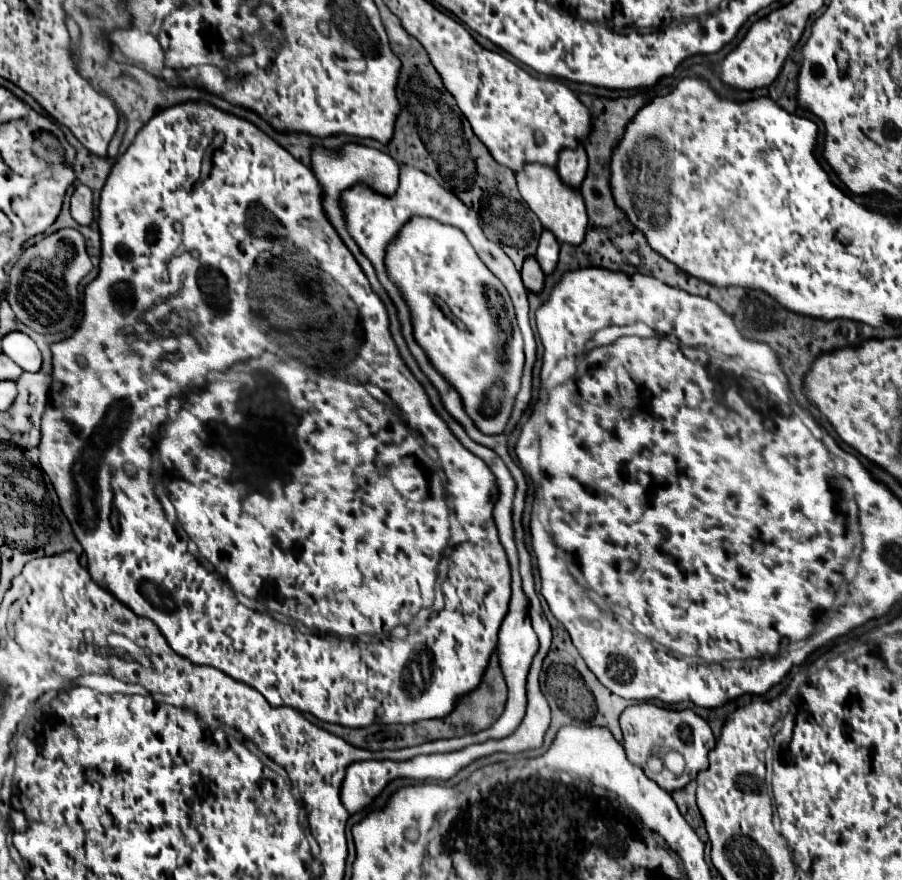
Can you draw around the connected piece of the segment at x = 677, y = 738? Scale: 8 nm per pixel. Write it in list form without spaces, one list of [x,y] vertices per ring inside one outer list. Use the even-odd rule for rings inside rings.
[[[642,702],[642,704],[634,704],[628,706],[622,716],[620,716],[620,728],[624,732],[624,748],[628,754],[628,760],[642,766],[646,770],[646,776],[656,780],[664,790],[674,792],[684,788],[688,782],[692,782],[700,770],[706,770],[708,766],[708,752],[714,748],[716,738],[708,726],[708,722],[704,718],[700,718],[698,714],[694,714],[692,710],[684,708],[684,710],[670,710],[670,708],[662,708],[650,702]],[[671,751],[680,753],[685,762],[686,768],[680,776],[672,774],[670,770],[662,770],[660,774],[648,770],[646,760],[648,756],[658,756],[660,760],[664,760],[664,756]]]

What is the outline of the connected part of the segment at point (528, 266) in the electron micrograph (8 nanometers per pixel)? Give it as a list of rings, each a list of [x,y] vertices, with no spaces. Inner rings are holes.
[[[528,258],[524,262],[522,282],[524,282],[526,290],[530,290],[534,294],[540,294],[542,292],[542,288],[544,288],[544,272],[540,270],[540,264],[536,262],[536,258]]]

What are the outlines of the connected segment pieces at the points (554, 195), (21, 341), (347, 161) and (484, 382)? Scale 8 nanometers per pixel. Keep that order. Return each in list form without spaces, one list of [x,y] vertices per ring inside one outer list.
[[[528,164],[524,172],[516,174],[516,180],[518,180],[520,194],[526,200],[526,204],[530,206],[530,210],[538,216],[542,226],[556,236],[556,240],[560,244],[578,246],[584,240],[588,216],[586,216],[582,194],[570,186],[564,186],[554,168],[542,166],[542,164],[534,164],[534,166]]]
[[[18,330],[8,332],[2,338],[2,352],[26,372],[36,372],[42,366],[42,354],[36,342],[24,332],[18,332]]]
[[[348,144],[348,146],[344,146],[342,152],[330,152],[330,150],[324,150],[324,148],[320,148],[320,146],[314,148],[314,152],[312,152],[312,170],[314,170],[318,182],[320,182],[322,188],[324,188],[324,208],[326,208],[326,214],[328,214],[332,226],[338,230],[340,238],[344,240],[344,244],[346,244],[346,246],[350,248],[350,252],[356,256],[358,264],[360,264],[362,270],[366,272],[366,276],[368,276],[372,288],[376,290],[376,294],[380,294],[382,300],[388,300],[390,296],[388,296],[388,292],[380,286],[372,264],[368,262],[368,258],[364,258],[364,254],[360,254],[360,248],[354,244],[352,236],[350,236],[348,230],[346,230],[346,216],[344,216],[344,208],[342,208],[342,192],[348,190],[348,188],[352,188],[352,186],[356,186],[356,184],[364,184],[364,186],[376,190],[380,196],[388,196],[388,198],[390,198],[392,194],[396,194],[400,168],[396,166],[396,162],[394,162],[388,154],[384,154],[384,152],[380,152],[380,150],[366,148],[366,146],[360,146],[360,144]]]
[[[412,218],[400,230],[396,240],[388,246],[386,268],[412,310],[416,342],[426,350],[440,374],[460,392],[464,408],[476,426],[484,434],[500,434],[512,414],[524,368],[522,334],[516,324],[512,300],[502,282],[482,264],[458,228],[444,226],[432,218]]]

